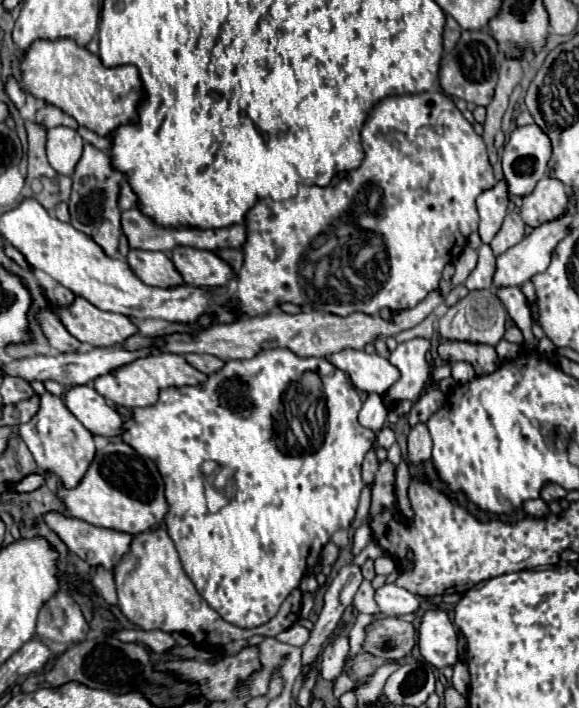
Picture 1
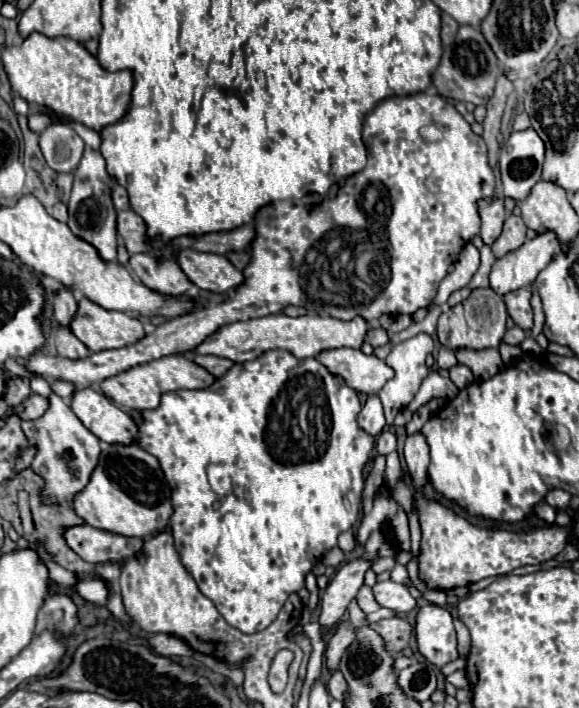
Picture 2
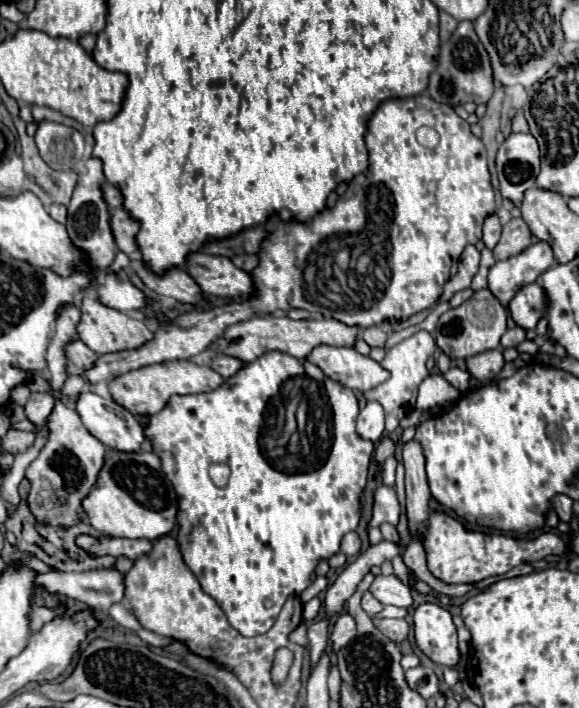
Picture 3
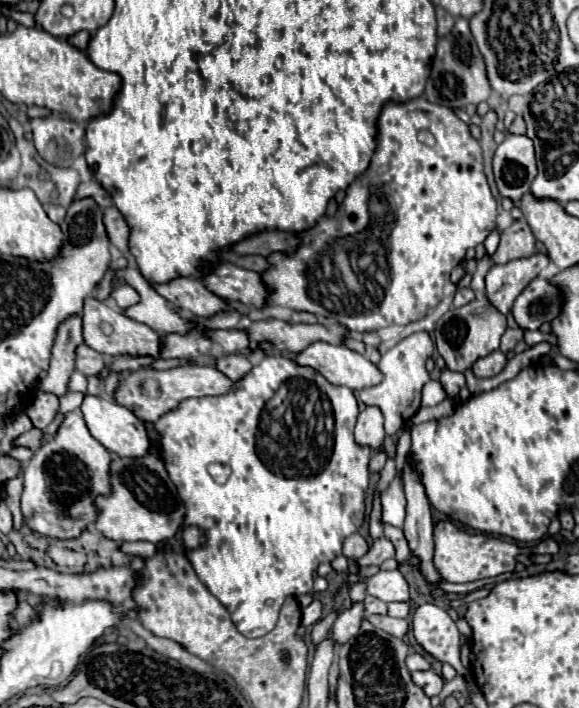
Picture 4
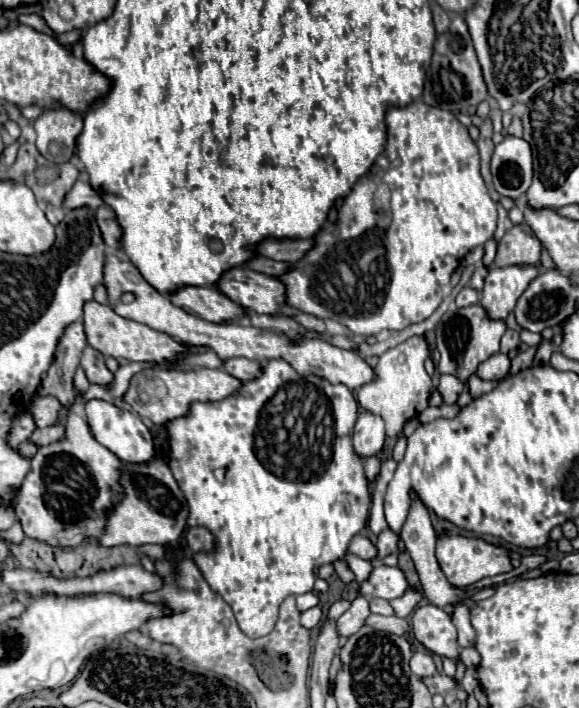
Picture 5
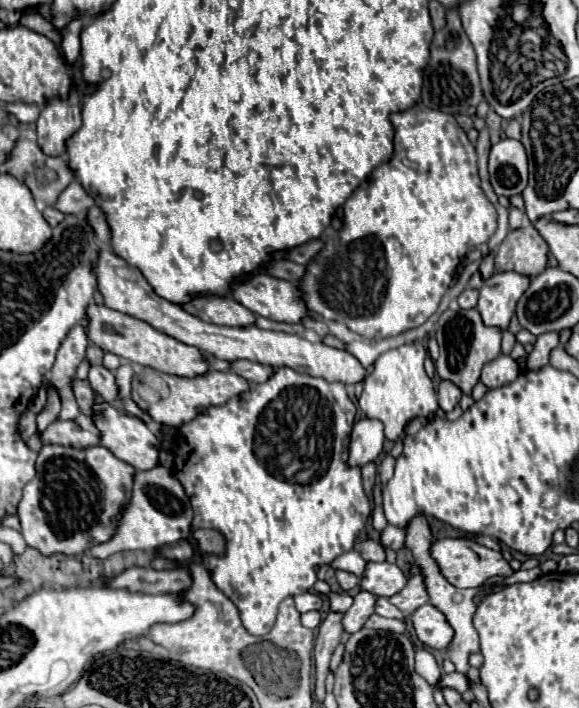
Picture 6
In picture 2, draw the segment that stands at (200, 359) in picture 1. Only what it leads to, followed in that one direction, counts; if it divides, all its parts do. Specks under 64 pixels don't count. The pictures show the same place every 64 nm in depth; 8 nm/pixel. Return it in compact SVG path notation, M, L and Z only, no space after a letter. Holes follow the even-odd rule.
M194 356L194 362L202 368L206 368L212 376L220 378L222 374L226 374L230 370L230 366L234 364L232 360L226 360L226 358L218 358L218 356Z

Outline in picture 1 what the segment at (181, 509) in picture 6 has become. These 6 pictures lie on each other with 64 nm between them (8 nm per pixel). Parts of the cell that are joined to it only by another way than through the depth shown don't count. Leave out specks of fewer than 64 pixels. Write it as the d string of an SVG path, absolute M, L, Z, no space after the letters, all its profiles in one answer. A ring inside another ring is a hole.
M120 438L96 450L94 460L84 474L84 480L80 480L76 488L60 488L58 480L56 496L64 502L66 512L70 512L74 518L80 518L92 526L112 528L128 534L138 534L160 526L168 512L168 504L164 498L164 482L154 462L140 456Z

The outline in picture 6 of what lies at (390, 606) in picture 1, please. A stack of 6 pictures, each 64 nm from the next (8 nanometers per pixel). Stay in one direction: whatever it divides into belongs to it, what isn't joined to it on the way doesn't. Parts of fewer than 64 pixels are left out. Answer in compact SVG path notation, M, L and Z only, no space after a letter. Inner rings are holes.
M374 564L366 566L366 572L360 580L360 588L372 592L374 596L394 596L406 586L406 576L396 564Z

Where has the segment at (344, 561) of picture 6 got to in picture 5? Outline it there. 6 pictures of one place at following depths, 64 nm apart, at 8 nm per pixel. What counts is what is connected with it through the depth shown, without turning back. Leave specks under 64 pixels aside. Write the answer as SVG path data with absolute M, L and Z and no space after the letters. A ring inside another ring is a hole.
M347 554L343 557L343 560L350 564L350 568L352 568L352 572L355 575L355 581L360 584L360 582L364 582L372 571L372 563L367 560L358 560L357 556L352 554Z

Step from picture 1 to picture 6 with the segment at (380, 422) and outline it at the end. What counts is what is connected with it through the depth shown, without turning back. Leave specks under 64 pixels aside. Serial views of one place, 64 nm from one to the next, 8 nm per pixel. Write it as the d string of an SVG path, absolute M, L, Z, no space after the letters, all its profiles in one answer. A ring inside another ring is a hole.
M362 418L352 428L352 442L350 442L350 464L364 466L370 460L376 460L384 448L384 426L380 420Z

